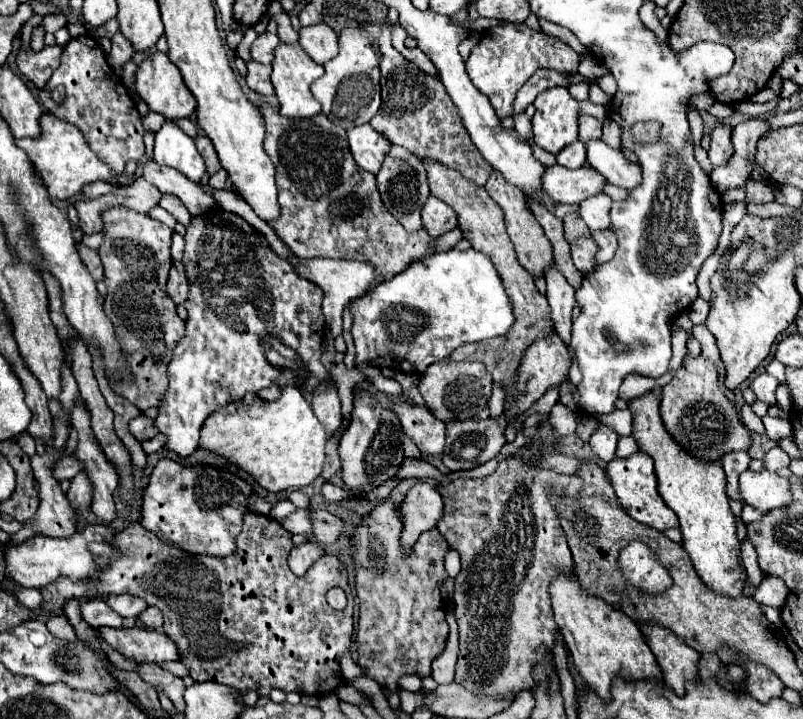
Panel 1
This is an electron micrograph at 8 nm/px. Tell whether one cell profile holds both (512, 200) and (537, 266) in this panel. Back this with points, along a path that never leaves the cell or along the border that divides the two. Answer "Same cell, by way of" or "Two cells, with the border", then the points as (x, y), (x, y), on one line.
Same cell, by way of (524, 230)

